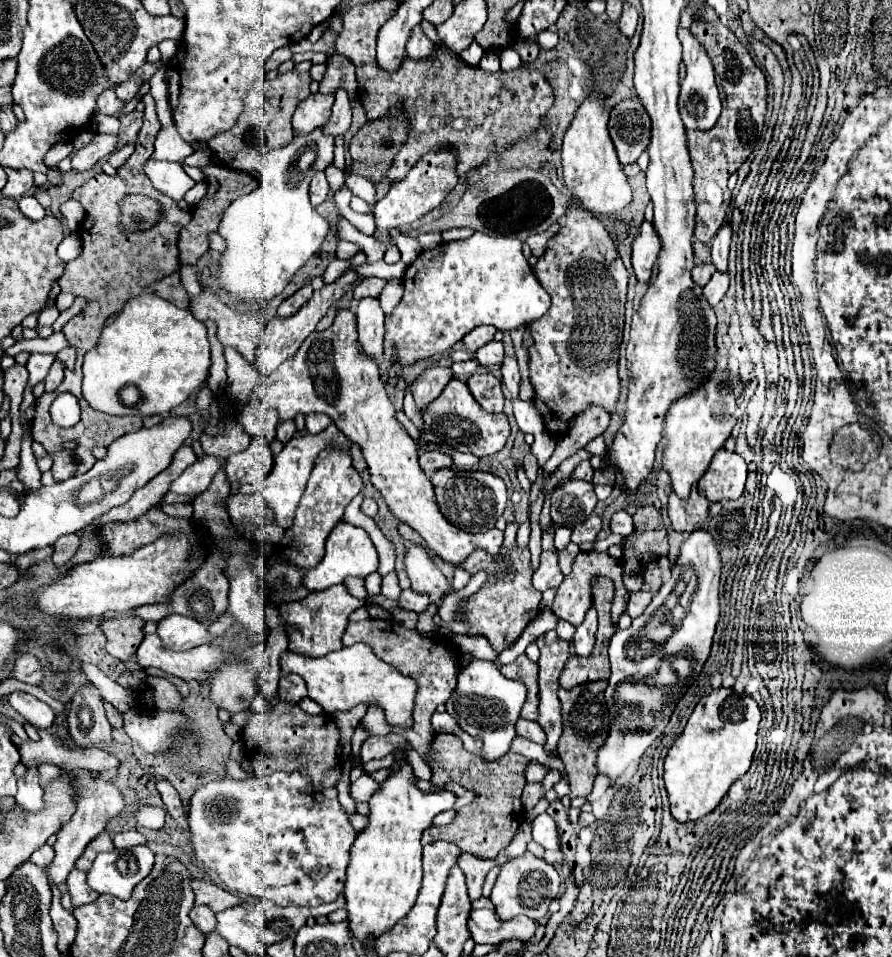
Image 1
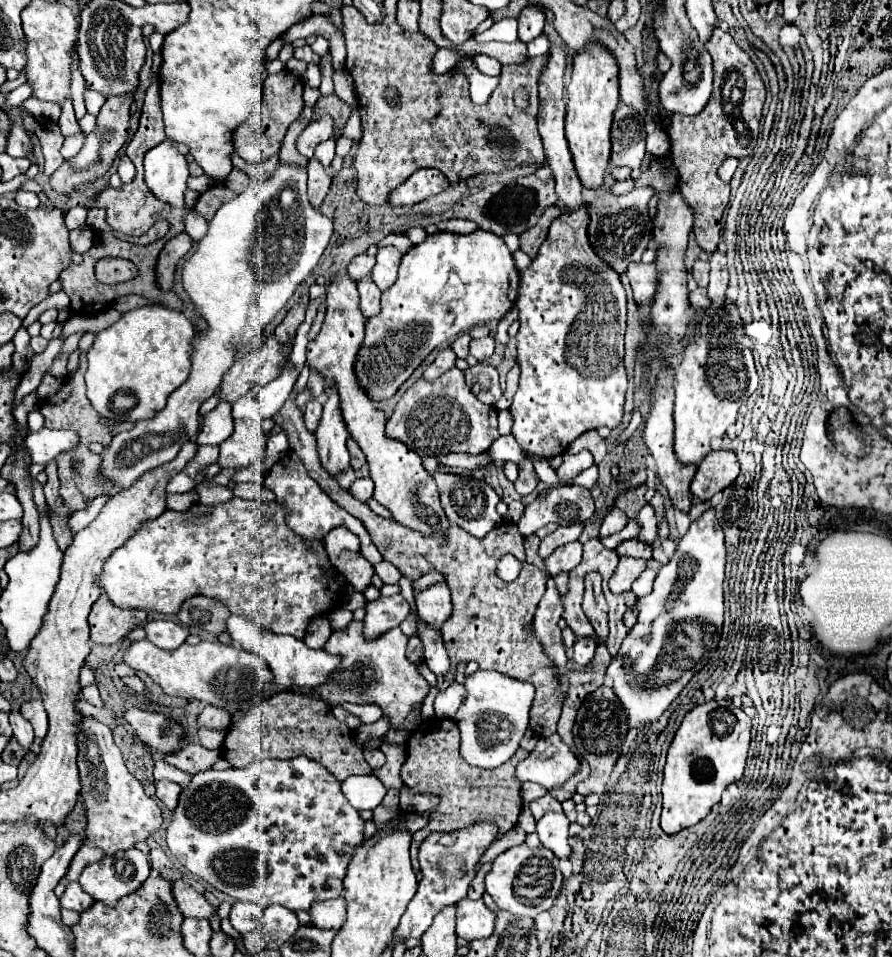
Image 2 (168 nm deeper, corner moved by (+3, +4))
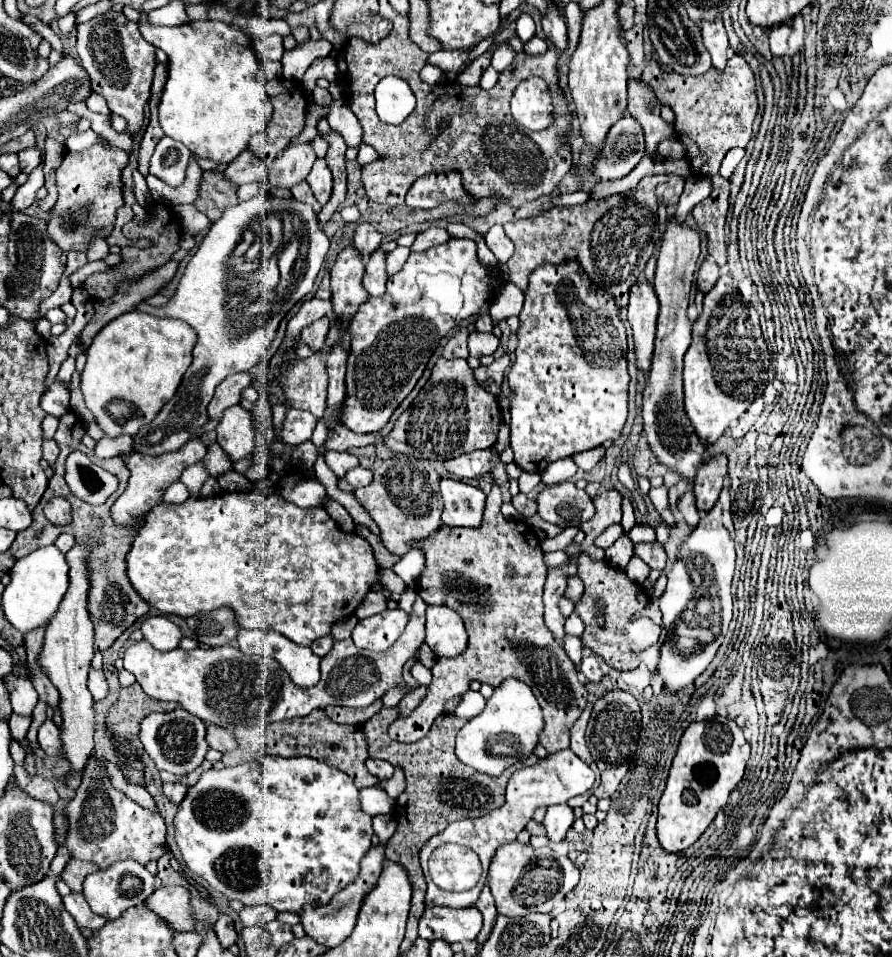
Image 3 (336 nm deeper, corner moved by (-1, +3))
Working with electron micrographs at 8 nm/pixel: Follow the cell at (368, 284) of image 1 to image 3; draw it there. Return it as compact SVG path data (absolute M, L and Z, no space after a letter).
M361 223L355 229L355 239L353 239L355 247L363 253L363 259L369 257L369 253L373 253L373 249L377 249L381 245L381 233L375 231L373 225L369 223Z

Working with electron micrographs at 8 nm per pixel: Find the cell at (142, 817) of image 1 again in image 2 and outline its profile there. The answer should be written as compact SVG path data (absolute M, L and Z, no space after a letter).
M81 716L77 724L77 766L81 776L81 798L87 806L87 834L91 846L101 848L109 856L119 850L133 848L135 842L145 840L161 828L161 808L155 800L145 796L143 786L127 772L121 752L113 742L111 728L93 716Z

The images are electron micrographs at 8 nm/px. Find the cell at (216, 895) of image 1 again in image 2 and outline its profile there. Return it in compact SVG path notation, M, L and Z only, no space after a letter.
M175 880L173 882L173 892L175 892L177 906L181 906L183 916L191 916L191 918L211 918L211 914L215 912L213 904L203 894L199 894L197 890L193 890L183 880Z

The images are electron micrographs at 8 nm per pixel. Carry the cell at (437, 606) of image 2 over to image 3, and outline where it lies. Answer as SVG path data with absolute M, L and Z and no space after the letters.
M427 607L425 643L439 659L461 655L467 649L467 631L461 617L449 607Z

